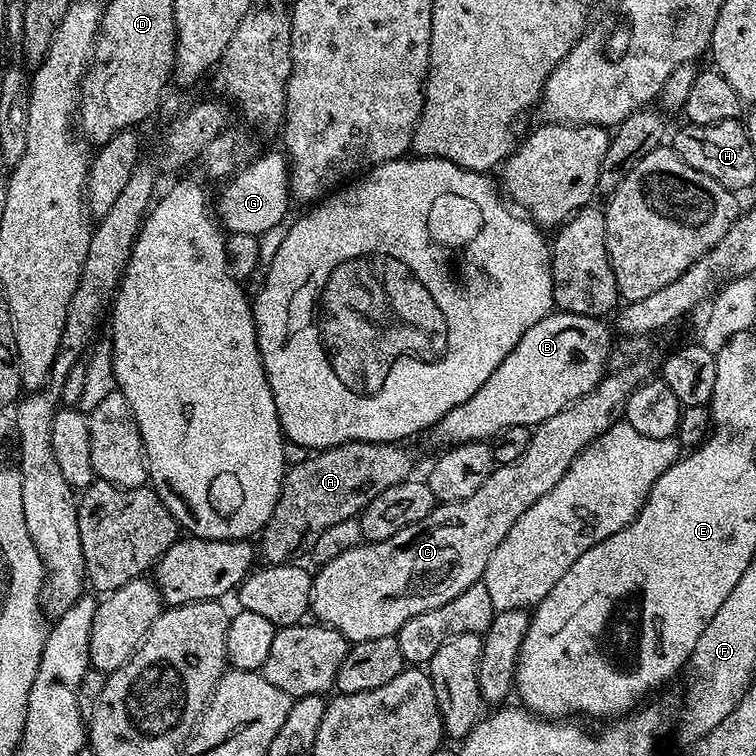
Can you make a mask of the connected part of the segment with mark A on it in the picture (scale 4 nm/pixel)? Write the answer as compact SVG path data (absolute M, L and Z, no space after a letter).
M355 440L349 444L339 444L333 448L325 448L317 451L315 454L309 454L304 462L298 462L297 465L289 467L284 473L284 481L280 487L280 497L278 502L274 506L272 511L272 519L264 525L262 531L259 533L258 541L260 540L260 548L258 544L258 552L265 556L265 561L268 564L287 564L297 559L296 555L299 552L307 553L314 546L314 542L318 542L318 538L322 538L322 534L325 530L330 530L330 526L334 526L338 522L343 520L350 520L359 517L360 513L364 511L364 507L370 502L374 502L374 498L378 498L378 494L382 494L382 490L386 490L390 486L395 484L401 484L404 480L409 479L413 475L412 472L412 456L404 449L403 443L397 442L394 444L375 444L374 442L362 442L361 440Z

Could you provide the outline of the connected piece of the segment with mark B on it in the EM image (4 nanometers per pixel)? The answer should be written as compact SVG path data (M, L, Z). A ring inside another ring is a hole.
M553 310L549 312L546 318L542 318L542 322L534 322L534 326L530 326L530 330L526 330L526 334L522 334L522 338L518 338L518 346L514 346L514 350L510 350L510 354L506 354L506 358L502 362L502 366L498 366L498 370L494 370L494 374L490 374L490 378L486 378L486 382L480 389L478 390L478 394L474 394L470 398L466 398L466 402L462 402L462 406L454 406L454 410L450 410L446 413L446 415L440 419L440 423L435 425L434 433L436 432L436 440L440 444L440 446L455 446L457 444L469 444L472 440L482 440L485 442L491 441L493 436L498 434L498 430L506 430L506 426L535 426L537 424L541 424L543 420L546 418L554 418L554 414L558 414L558 410L562 410L566 406L570 406L579 396L585 396L586 394L590 394L590 390L594 390L594 386L598 386L598 382L604 379L606 375L606 369L608 368L608 354L612 350L612 345L614 343L613 333L610 331L608 333L608 328L604 325L605 321L598 316L583 316L582 314L570 314L569 312L561 312L559 310Z

